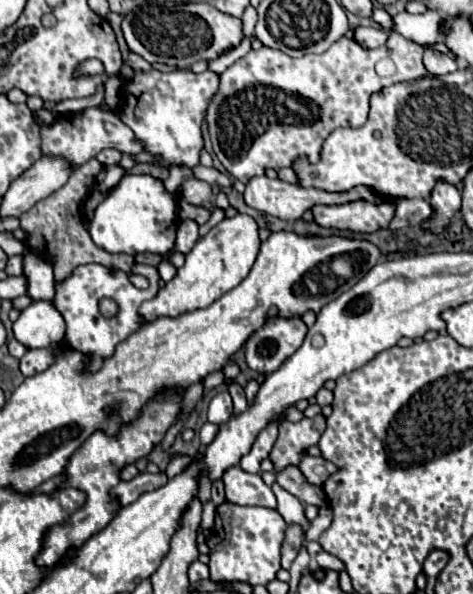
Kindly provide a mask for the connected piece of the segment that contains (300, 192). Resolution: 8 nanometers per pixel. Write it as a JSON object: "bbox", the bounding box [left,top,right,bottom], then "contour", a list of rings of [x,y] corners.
{"bbox":[243,175,379,221],"contour":[[[265,175],[253,177],[247,183],[243,199],[245,199],[245,203],[249,207],[253,207],[257,211],[263,211],[267,215],[285,219],[285,221],[299,219],[307,209],[311,209],[313,205],[319,205],[319,203],[323,203],[323,205],[335,205],[335,203],[347,203],[347,201],[355,201],[355,199],[373,199],[373,201],[379,201],[367,187],[355,187],[355,189],[345,191],[345,193],[325,193],[325,191],[319,191],[319,189],[303,189],[303,187],[297,187],[297,185],[279,181],[279,179],[269,179]]]}

